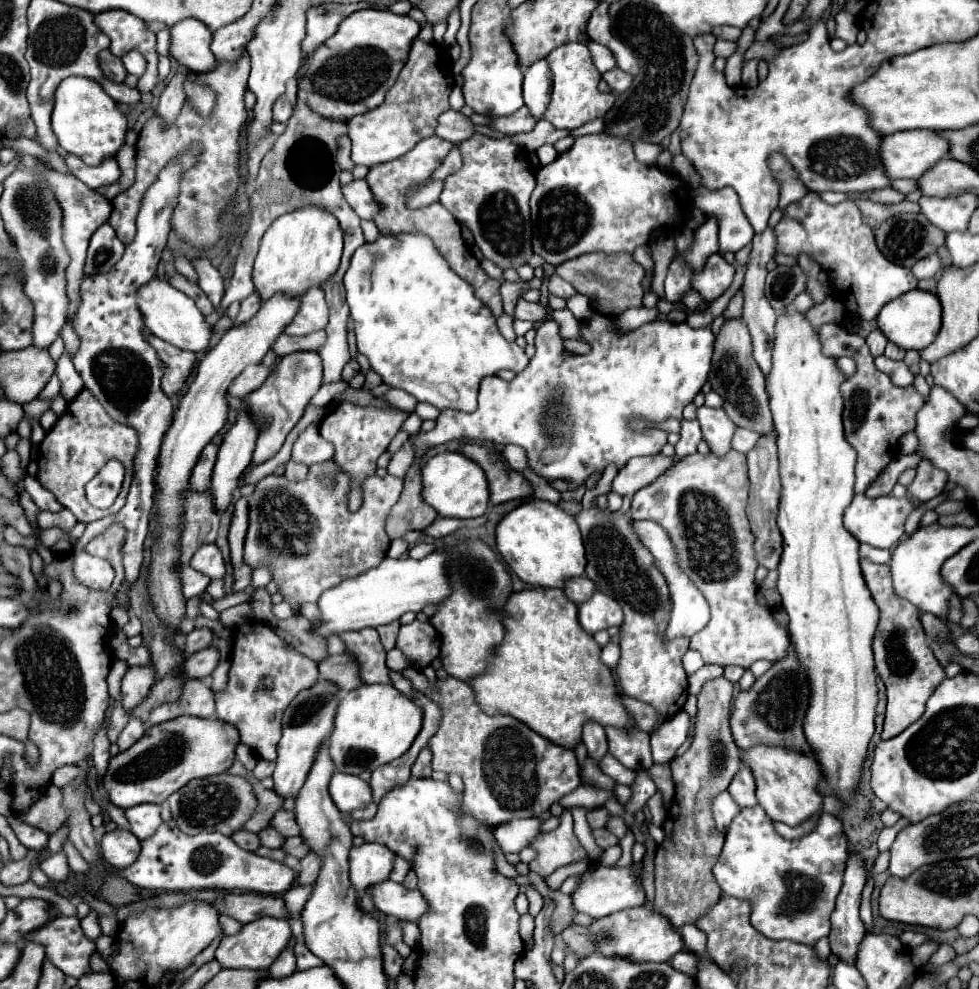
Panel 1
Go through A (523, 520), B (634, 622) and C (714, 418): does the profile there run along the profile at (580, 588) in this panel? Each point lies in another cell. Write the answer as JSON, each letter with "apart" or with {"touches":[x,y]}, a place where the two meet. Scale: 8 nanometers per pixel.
{"A":{"touches":[570,577]},"B":{"touches":[591,580]},"C":"apart"}

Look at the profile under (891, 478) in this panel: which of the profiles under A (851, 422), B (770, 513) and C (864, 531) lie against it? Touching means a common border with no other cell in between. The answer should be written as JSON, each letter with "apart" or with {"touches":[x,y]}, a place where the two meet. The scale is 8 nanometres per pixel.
{"A":{"touches":[880,473]},"B":"apart","C":{"touches":[876,496]}}

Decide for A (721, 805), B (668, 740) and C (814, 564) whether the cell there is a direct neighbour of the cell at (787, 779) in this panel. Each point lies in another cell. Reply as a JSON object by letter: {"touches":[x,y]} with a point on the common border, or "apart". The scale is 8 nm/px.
{"A":"apart","B":"apart","C":{"touches":[823,775]}}

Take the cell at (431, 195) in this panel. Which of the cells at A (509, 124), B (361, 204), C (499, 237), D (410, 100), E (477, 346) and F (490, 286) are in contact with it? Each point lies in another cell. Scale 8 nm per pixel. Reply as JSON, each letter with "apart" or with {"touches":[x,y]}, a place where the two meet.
{"A":"apart","B":"apart","C":{"touches":[442,191]},"D":"apart","E":"apart","F":{"touches":[418,208]}}

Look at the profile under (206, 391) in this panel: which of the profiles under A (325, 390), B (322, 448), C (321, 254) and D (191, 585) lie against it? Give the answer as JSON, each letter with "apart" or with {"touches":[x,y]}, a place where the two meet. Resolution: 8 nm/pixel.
{"A":"apart","B":"apart","C":{"touches":[282,294]},"D":{"touches":[180,585]}}

